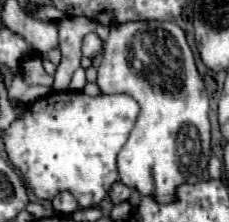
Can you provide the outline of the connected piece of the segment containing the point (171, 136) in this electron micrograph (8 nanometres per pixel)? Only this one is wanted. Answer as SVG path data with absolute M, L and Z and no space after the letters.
M127 22L111 26L105 42L103 60L97 68L97 86L103 94L129 94L141 106L135 128L117 156L119 180L135 188L141 196L151 196L155 202L167 204L175 200L181 184L195 184L203 178L211 156L211 126L209 126L209 94L197 72L193 52L177 22Z

